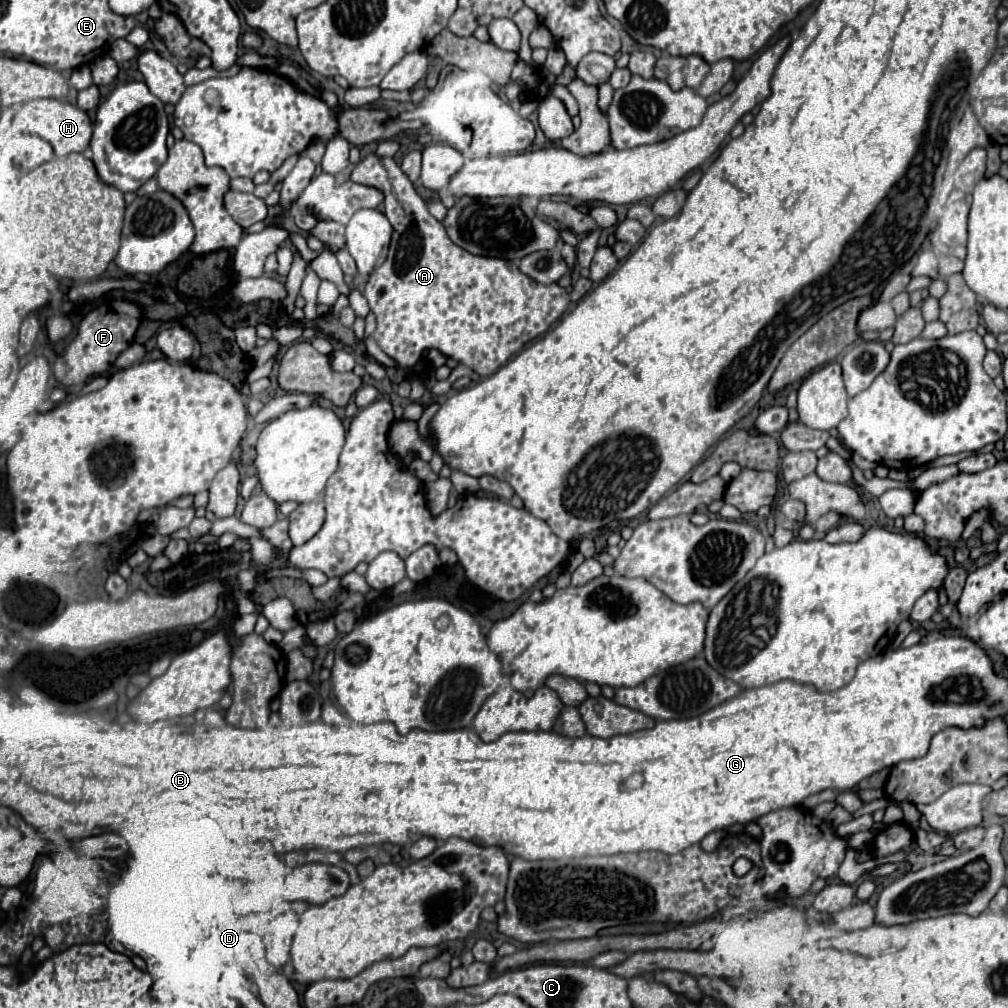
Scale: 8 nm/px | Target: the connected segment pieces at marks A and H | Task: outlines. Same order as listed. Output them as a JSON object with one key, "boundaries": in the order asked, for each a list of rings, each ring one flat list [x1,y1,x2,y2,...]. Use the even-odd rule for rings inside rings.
{"boundaries":[[[376,154,366,156,354,168,350,180,372,186,384,194,384,214,394,228,388,258,378,270,374,270,374,274,370,274,364,296,378,320,372,336,398,368,412,368,422,358,424,350,436,348,444,356,466,364,470,370,486,378,506,364,512,354,520,352,530,340,544,334,568,310,570,296,558,284,538,284,530,276,522,274,510,260,482,258,454,246,442,222,428,212,426,202,418,196,408,176,392,158,380,158]],[[42,98,42,100,24,102,18,108,16,122,18,122,18,128,22,132,36,134,36,136,44,138,46,142,50,142,56,156,68,156,72,152,84,152,90,146,90,138,92,138,90,116,84,110,80,110,78,106,72,106,70,102,60,100,60,98]]]}

